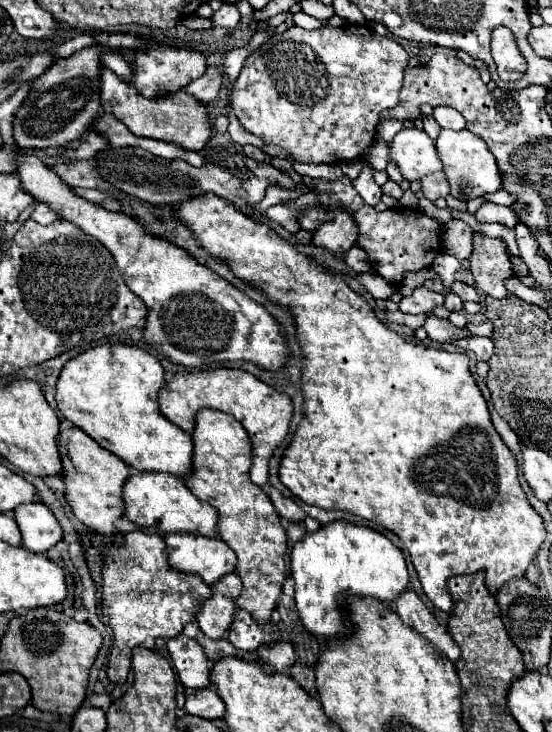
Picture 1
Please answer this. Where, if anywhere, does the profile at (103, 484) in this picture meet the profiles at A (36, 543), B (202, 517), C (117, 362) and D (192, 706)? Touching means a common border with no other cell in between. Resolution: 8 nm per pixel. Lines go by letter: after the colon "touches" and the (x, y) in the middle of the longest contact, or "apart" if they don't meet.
A: apart
B: touches (122, 492)
C: touches (103, 447)
D: apart

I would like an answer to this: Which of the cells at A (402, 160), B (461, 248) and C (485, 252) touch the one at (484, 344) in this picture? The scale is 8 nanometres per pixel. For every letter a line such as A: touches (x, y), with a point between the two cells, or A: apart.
A: apart
B: apart
C: apart

